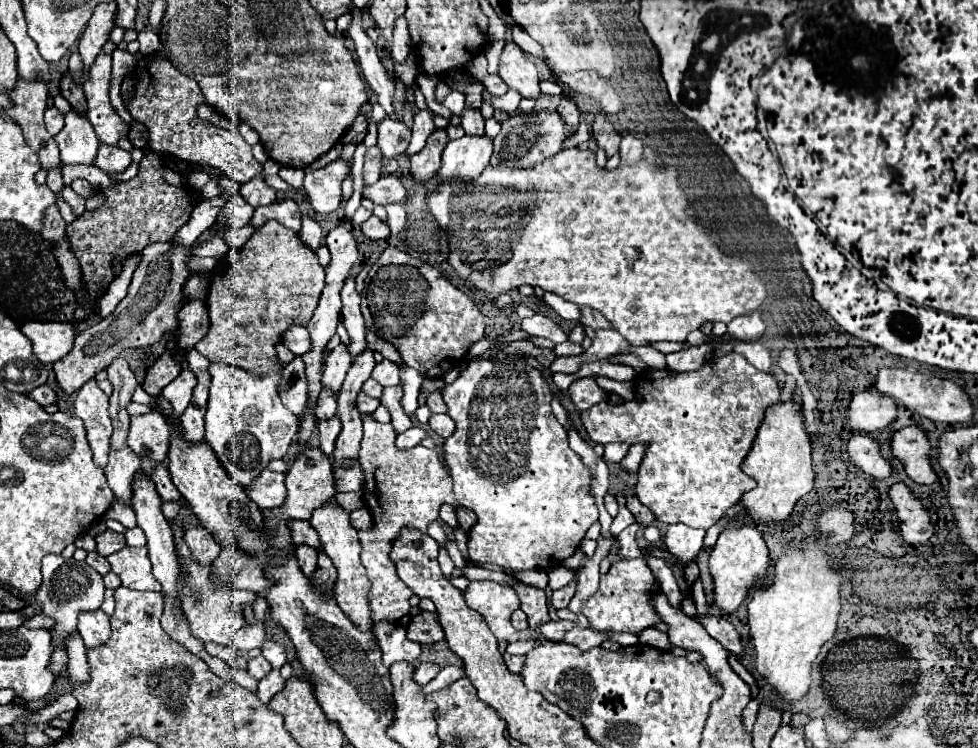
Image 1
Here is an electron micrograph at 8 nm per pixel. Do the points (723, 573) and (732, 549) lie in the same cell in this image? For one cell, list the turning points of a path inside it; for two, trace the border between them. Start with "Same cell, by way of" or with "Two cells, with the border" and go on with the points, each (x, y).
Same cell, by way of (729, 561)

